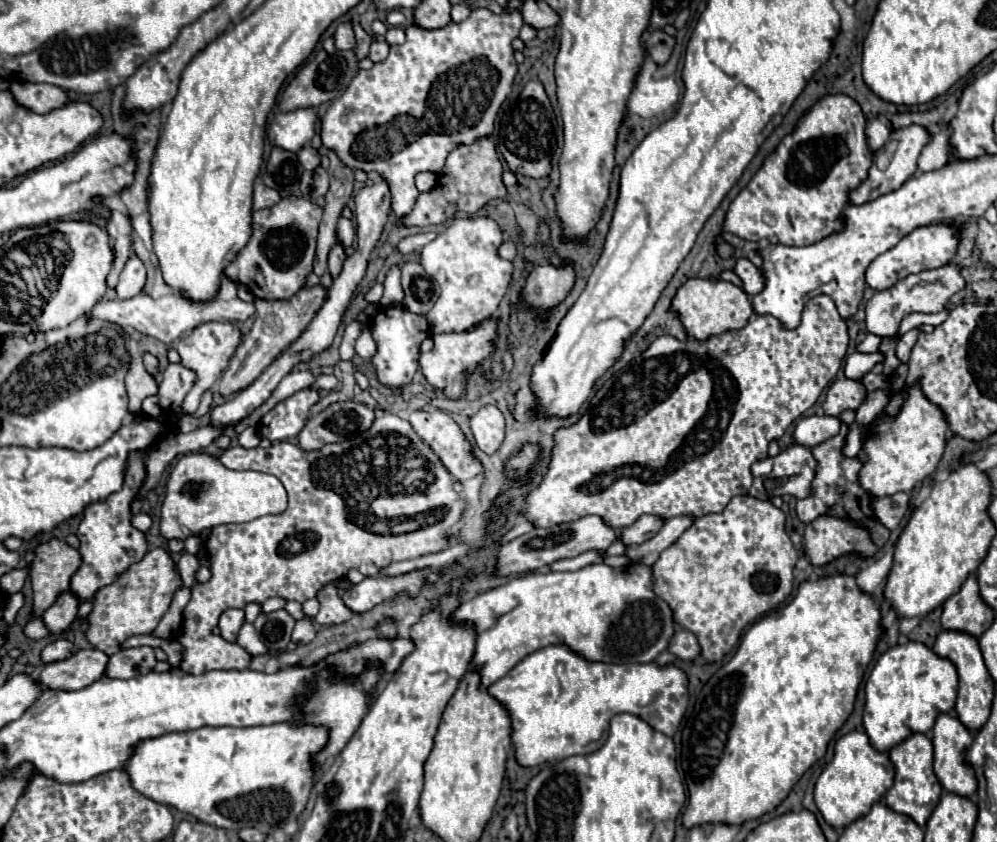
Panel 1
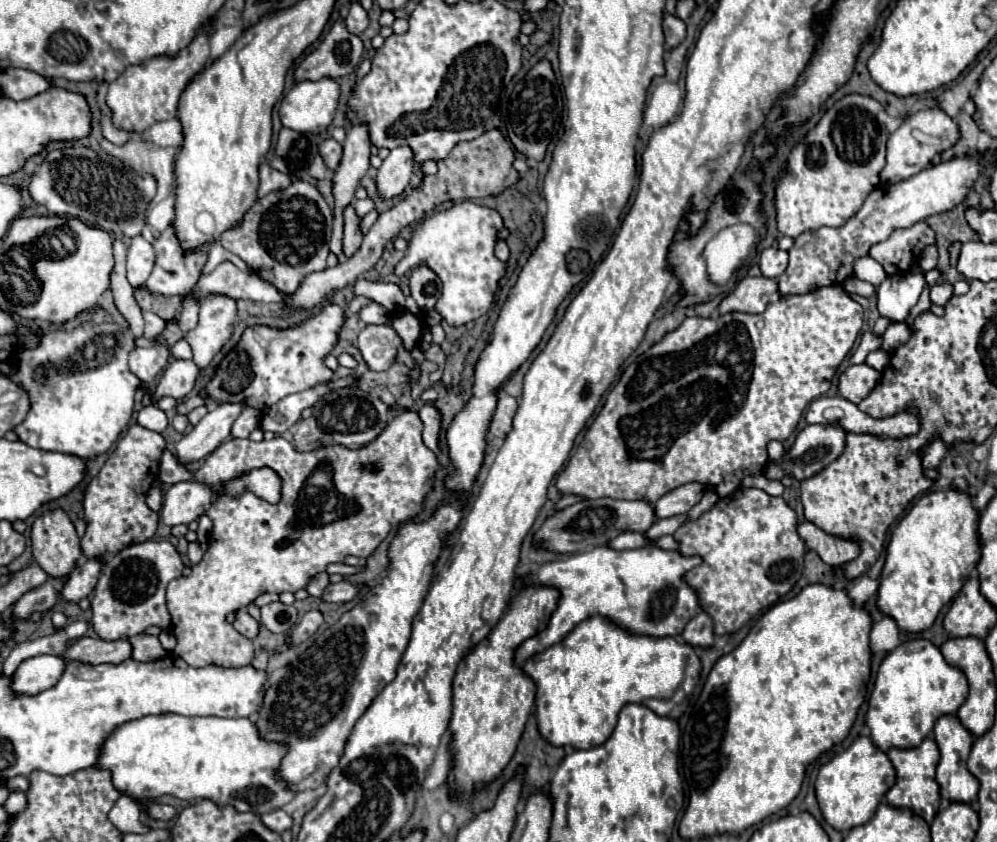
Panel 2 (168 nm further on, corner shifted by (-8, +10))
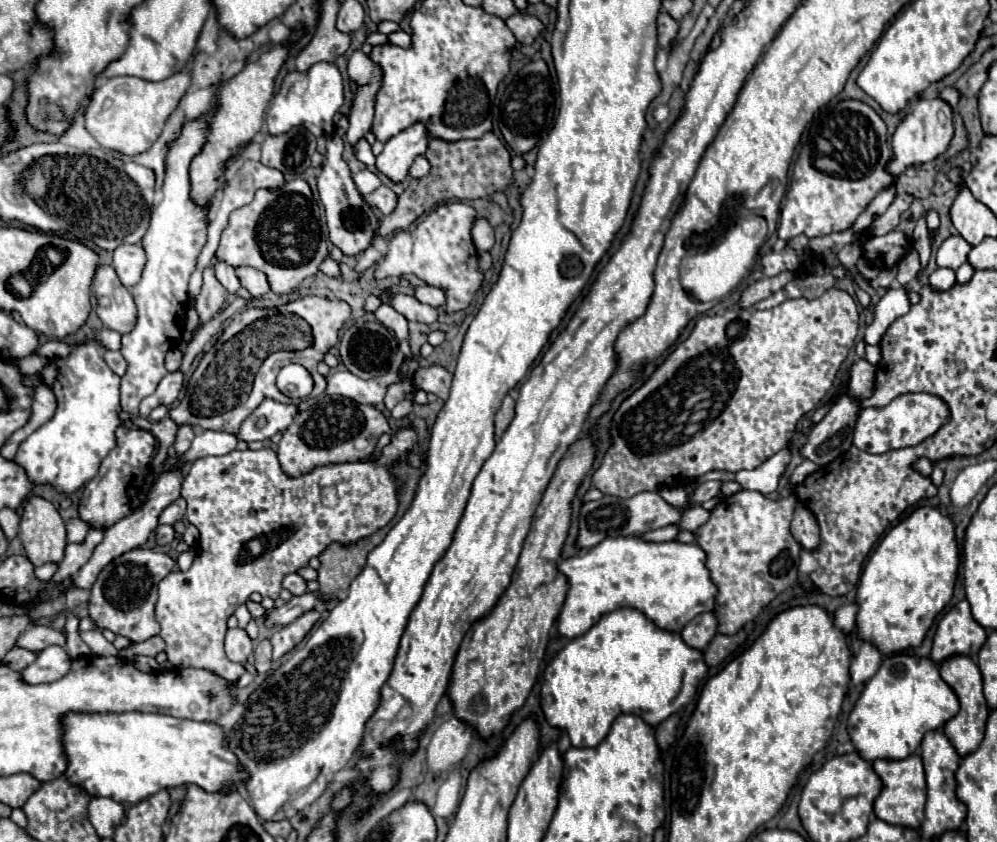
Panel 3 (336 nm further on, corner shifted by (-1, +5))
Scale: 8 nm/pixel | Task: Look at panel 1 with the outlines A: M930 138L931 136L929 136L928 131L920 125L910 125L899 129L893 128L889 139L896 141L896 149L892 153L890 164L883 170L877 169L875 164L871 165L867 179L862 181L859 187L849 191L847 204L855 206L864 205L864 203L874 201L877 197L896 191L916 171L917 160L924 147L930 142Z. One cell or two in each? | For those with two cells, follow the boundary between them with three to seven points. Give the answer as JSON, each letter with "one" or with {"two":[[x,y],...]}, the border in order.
{"A":"one"}

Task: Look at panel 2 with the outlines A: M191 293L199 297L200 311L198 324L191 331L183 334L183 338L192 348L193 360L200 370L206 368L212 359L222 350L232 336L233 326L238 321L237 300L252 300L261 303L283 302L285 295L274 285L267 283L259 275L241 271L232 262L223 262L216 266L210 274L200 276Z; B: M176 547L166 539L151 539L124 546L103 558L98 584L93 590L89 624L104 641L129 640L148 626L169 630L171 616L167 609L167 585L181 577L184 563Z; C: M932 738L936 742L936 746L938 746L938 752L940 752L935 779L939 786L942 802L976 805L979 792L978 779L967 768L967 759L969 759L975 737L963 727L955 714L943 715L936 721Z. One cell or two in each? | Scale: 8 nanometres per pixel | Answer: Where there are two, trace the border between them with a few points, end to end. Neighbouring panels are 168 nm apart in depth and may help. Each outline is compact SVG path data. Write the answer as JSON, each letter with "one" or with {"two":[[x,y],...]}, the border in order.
{"A":{"two":[[236,300],[227,294],[211,293],[200,301]]},"B":"one","C":"one"}

